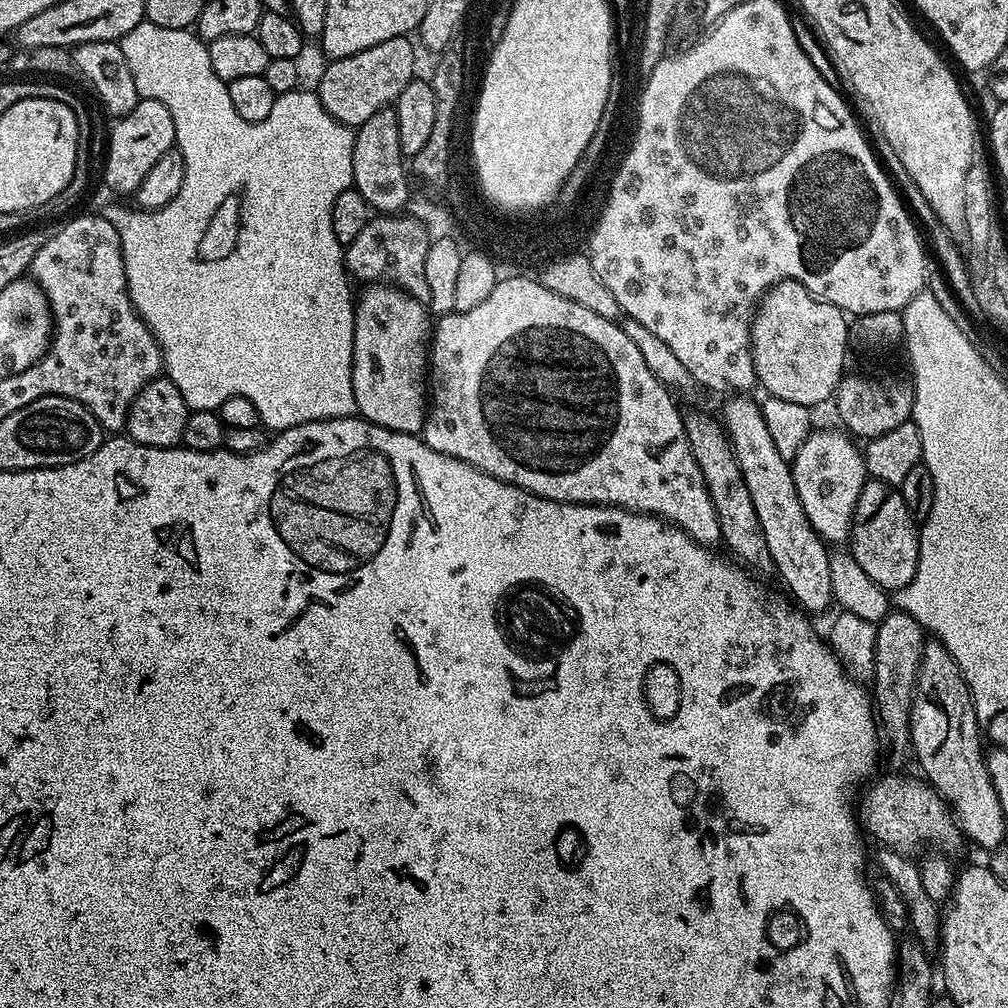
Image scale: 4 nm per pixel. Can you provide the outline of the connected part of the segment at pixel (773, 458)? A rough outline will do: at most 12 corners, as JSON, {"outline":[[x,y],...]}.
{"outline":[[736,394],[723,431],[775,575],[805,613],[834,604],[810,526],[761,405]]}

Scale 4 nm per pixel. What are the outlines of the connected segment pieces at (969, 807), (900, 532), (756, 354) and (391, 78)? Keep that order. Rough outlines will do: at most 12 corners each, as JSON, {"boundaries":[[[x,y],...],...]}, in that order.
{"boundaries":[[[946,646],[922,650],[916,755],[980,848],[1005,843],[982,721]],[[865,479],[851,556],[880,588],[918,566],[918,522],[899,487]],[[797,280],[752,318],[759,387],[815,409],[846,375],[850,320]],[[408,36],[332,60],[314,85],[359,126],[417,75]]]}

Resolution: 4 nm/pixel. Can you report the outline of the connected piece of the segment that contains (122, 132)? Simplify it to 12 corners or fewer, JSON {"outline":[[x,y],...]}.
{"outline":[[140,99],[108,140],[104,180],[136,187],[176,131],[160,100]]}

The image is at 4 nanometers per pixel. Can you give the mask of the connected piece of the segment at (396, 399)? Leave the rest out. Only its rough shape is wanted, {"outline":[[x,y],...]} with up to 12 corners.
{"outline":[[372,282],[354,307],[356,411],[419,433],[429,309]]}

